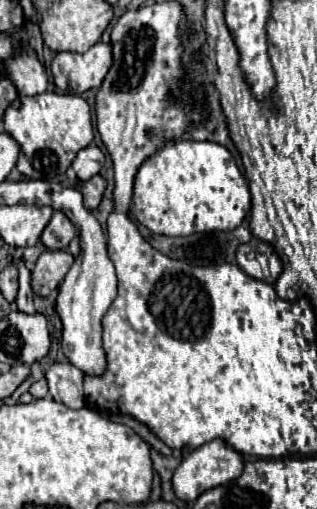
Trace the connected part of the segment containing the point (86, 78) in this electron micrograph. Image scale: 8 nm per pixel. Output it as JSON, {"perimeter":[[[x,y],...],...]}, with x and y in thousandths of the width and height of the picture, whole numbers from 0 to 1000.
{"perimeter":[[[303,84],[271,104],[183,104],[164,120],[164,151],[183,175],[265,183],[309,175],[353,132],[353,92]]]}

